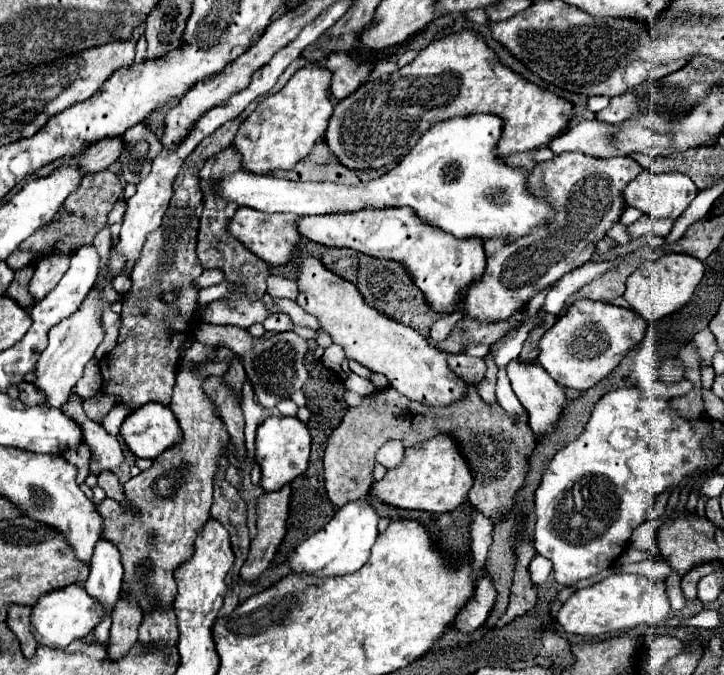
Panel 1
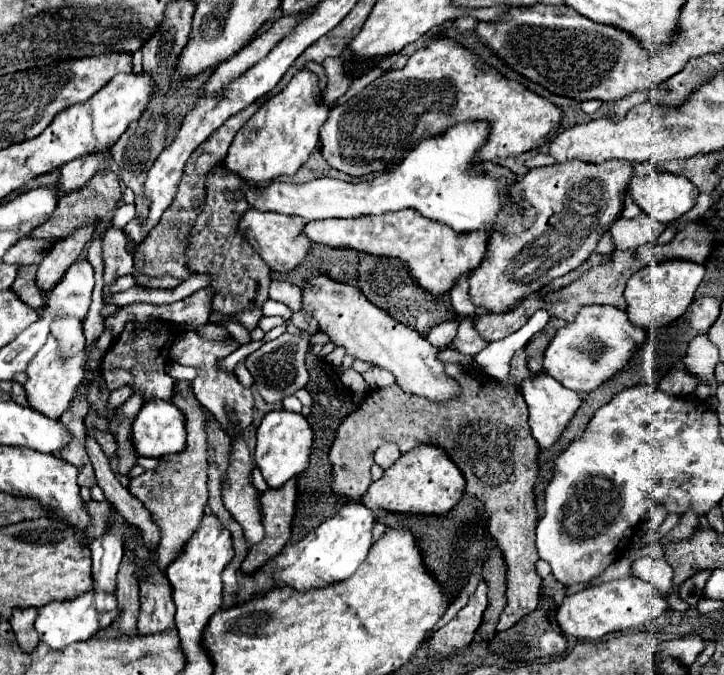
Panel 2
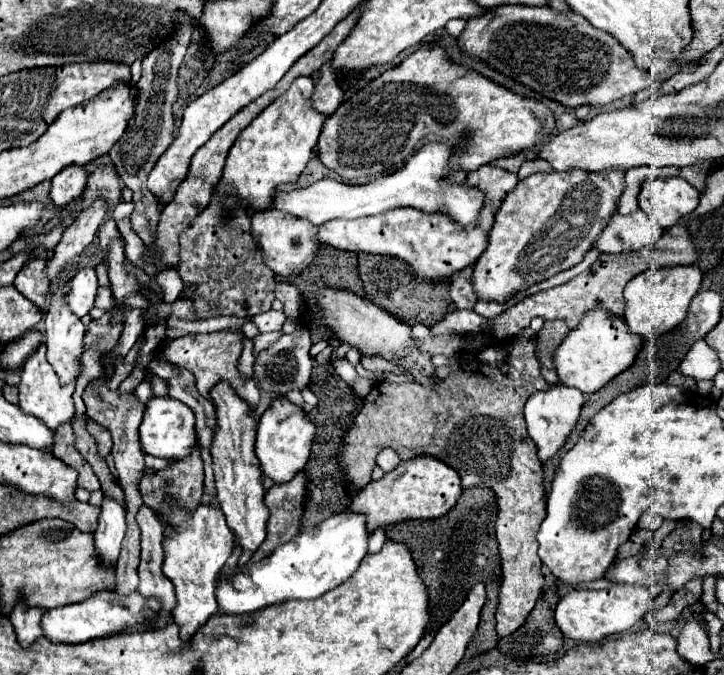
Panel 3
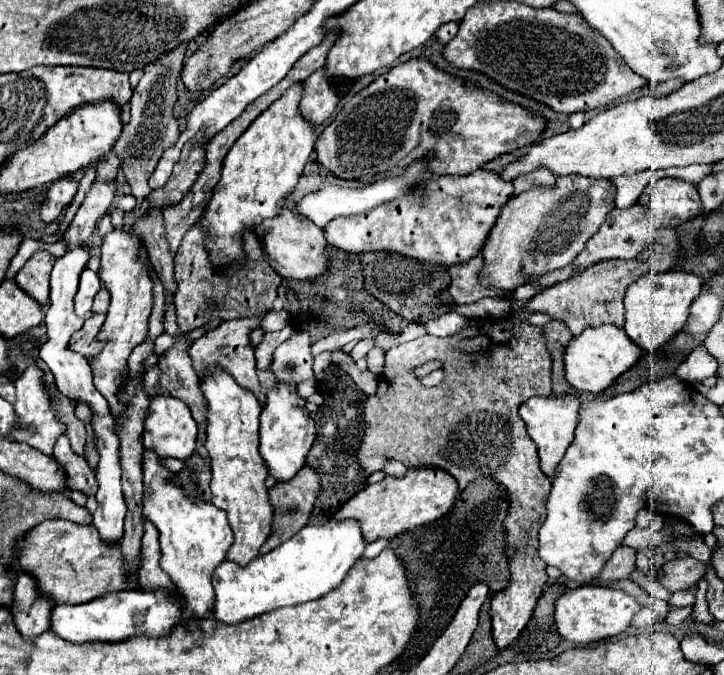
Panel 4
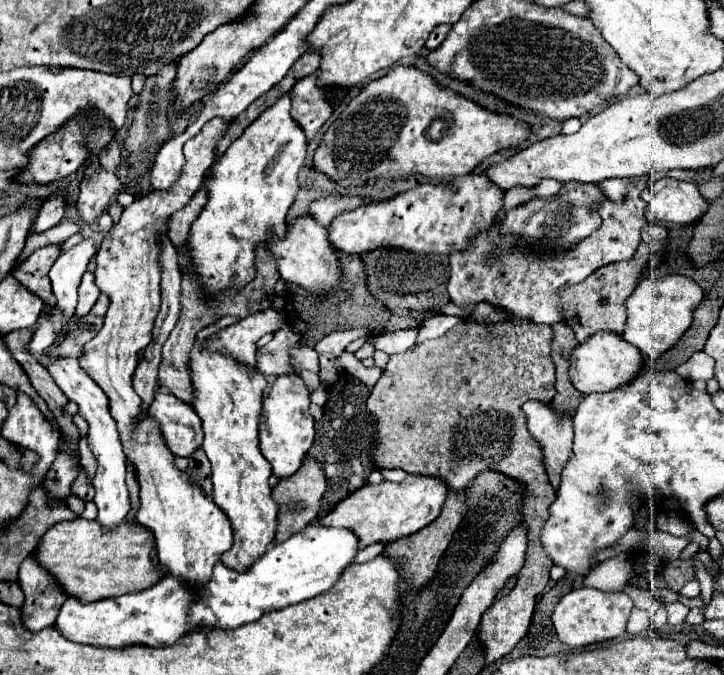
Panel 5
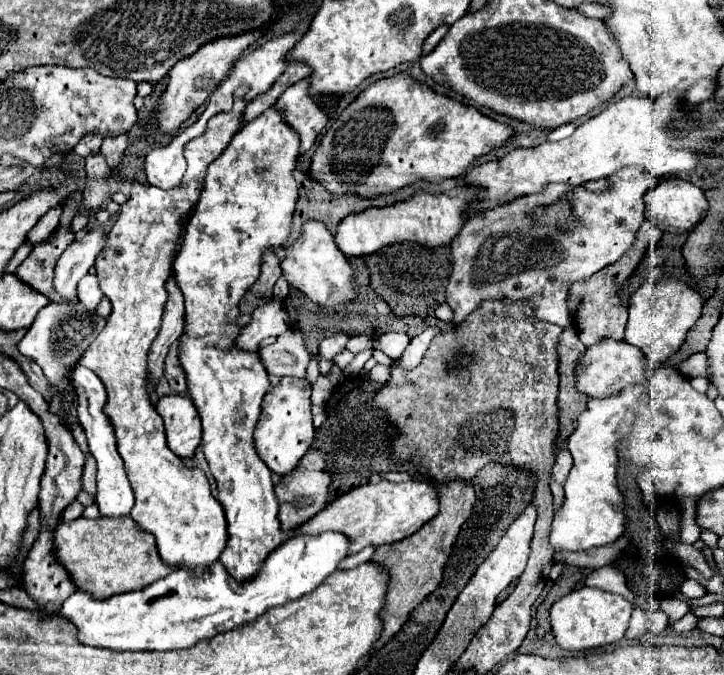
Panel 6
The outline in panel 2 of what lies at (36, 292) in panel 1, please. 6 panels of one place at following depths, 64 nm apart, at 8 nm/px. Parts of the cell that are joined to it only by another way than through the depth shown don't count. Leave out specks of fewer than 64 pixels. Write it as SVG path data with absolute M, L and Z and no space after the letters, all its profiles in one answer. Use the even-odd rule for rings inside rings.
M98 224L80 226L70 236L62 238L60 242L56 242L52 246L50 254L38 266L38 278L36 278L36 282L42 288L42 292L50 290L64 276L64 272L76 262L76 258L84 250L84 246L92 240L96 228L98 228Z

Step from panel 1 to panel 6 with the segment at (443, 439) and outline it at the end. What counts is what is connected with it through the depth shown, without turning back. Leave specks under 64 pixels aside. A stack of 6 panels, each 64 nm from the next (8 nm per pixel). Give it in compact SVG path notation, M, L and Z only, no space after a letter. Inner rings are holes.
M410 480L404 484L394 482L378 482L358 486L344 496L338 496L330 504L326 504L316 516L300 524L292 536L320 536L320 532L342 532L348 540L360 538L360 550L366 546L384 546L412 536L418 528L422 528L432 516L438 512L436 488L428 482Z

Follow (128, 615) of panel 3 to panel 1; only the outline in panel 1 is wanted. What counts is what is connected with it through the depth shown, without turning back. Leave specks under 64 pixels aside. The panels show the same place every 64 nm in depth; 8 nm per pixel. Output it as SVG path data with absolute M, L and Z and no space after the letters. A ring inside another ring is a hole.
M70 586L64 590L54 590L44 594L38 604L32 608L32 634L38 644L48 648L66 648L70 642L86 638L100 620L106 616L104 604L96 604L82 586Z

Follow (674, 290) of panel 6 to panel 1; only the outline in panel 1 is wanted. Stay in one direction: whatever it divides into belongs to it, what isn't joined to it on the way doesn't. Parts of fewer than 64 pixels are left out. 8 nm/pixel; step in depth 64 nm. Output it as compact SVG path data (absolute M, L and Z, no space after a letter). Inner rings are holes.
M664 254L656 262L642 264L628 280L626 280L626 292L624 298L630 304L632 312L640 314L646 322L662 320L664 316L674 314L680 310L694 294L696 286L700 284L704 276L704 264L688 254Z

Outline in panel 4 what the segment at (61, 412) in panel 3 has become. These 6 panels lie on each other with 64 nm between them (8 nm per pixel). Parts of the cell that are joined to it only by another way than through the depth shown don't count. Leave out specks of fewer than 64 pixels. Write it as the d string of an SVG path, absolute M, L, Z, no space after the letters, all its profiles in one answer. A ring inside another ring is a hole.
M36 364L28 366L24 370L24 374L18 380L14 380L14 386L16 386L14 412L16 412L18 426L16 426L16 432L12 432L12 438L16 442L26 442L32 448L40 450L42 454L46 454L48 458L52 458L52 444L56 444L56 436L62 436L64 434L66 426L56 420L56 414L52 410L52 400L50 400L48 388L42 382L42 370ZM28 428L34 428L34 432L30 432Z

